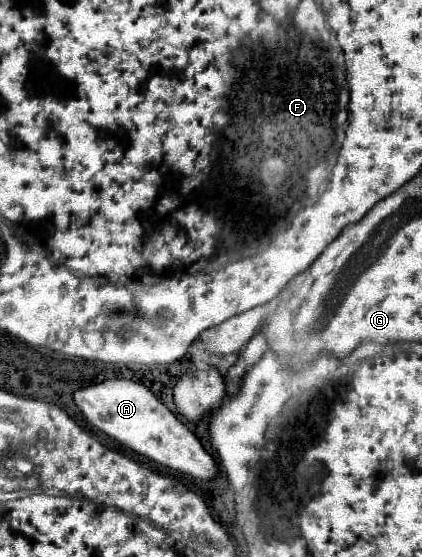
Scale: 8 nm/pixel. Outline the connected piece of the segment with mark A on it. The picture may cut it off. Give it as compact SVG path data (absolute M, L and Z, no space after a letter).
M106 379L102 383L74 391L72 399L92 427L124 443L132 451L202 481L218 475L214 459L206 453L198 437L144 385L128 379Z

